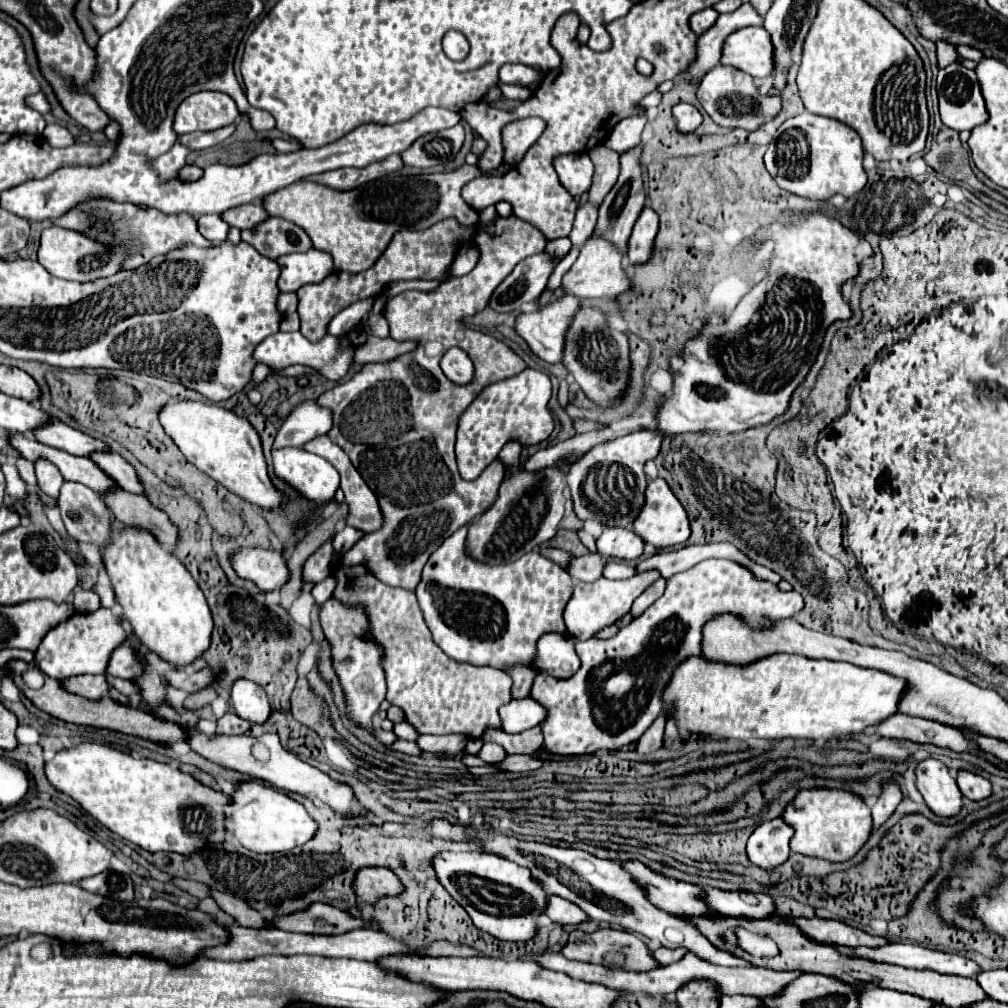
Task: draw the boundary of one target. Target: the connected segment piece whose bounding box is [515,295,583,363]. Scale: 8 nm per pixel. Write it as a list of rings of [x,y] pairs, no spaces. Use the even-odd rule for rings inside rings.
[[[565,295],[561,301],[539,307],[535,313],[523,313],[515,321],[515,331],[529,343],[531,351],[547,363],[561,363],[565,349],[565,331],[573,315],[583,307],[583,299]]]

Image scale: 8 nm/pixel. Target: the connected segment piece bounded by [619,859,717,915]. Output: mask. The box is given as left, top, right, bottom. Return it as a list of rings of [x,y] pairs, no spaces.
[[[627,859],[619,865],[625,867],[641,887],[645,887],[645,895],[649,895],[649,901],[655,907],[677,915],[717,915],[701,901],[701,891],[695,885],[657,873],[637,859]]]

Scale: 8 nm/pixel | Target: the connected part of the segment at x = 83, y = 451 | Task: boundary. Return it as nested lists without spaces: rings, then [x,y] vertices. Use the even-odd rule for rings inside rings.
[[[51,419],[45,427],[35,429],[33,433],[35,433],[37,441],[41,441],[49,447],[67,451],[77,457],[89,457],[89,455],[93,455],[93,451],[111,451],[109,445],[105,445],[101,439],[95,439],[79,429],[73,429],[65,423],[61,423],[59,419]]]

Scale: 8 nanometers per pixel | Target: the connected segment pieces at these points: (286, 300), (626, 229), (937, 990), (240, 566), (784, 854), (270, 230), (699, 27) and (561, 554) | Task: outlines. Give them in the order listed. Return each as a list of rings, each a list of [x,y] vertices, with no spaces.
[[[281,293],[277,299],[277,311],[281,315],[289,315],[297,311],[297,297],[295,293]]]
[[[641,145],[635,147],[629,153],[621,155],[621,175],[615,183],[615,187],[609,191],[605,201],[599,207],[599,219],[593,237],[603,237],[605,241],[611,241],[617,245],[621,253],[627,253],[627,241],[633,231],[633,223],[637,215],[641,215],[645,207],[645,191],[643,191],[643,181],[641,181],[641,169],[639,169],[639,155],[641,155]]]
[[[717,915],[717,919],[693,919],[693,923],[697,923],[697,927],[701,927],[701,935],[705,935],[715,947],[723,945],[717,935],[727,933],[733,925],[739,925],[751,933],[757,935],[765,935],[771,937],[777,947],[779,947],[779,955],[769,959],[769,967],[775,971],[793,971],[799,969],[803,973],[821,973],[821,975],[831,975],[837,977],[849,985],[859,985],[859,983],[877,983],[879,987],[885,989],[893,989],[893,991],[901,991],[901,993],[913,993],[925,999],[933,999],[935,1003],[947,1005],[947,1007],[971,1007],[973,1003],[985,1001],[989,997],[985,997],[979,987],[979,983],[975,979],[969,977],[961,977],[961,975],[941,975],[937,971],[919,971],[919,969],[905,969],[905,967],[897,967],[897,965],[889,965],[889,963],[875,963],[875,961],[867,961],[867,959],[857,959],[857,957],[847,957],[837,953],[833,947],[815,943],[813,939],[807,939],[797,927],[789,925],[789,923],[781,923],[781,921],[773,921],[773,919],[741,919],[741,917],[723,917]]]
[[[241,549],[233,557],[233,569],[237,575],[254,582],[265,593],[270,592],[270,587],[281,589],[289,577],[289,569],[281,551]]]
[[[781,817],[763,821],[759,827],[755,827],[747,841],[749,861],[763,869],[773,869],[781,865],[789,857],[791,835],[793,829],[789,829]]]
[[[269,217],[253,231],[243,231],[241,239],[253,245],[267,259],[277,259],[287,253],[305,253],[313,249],[311,239],[305,235],[305,231],[301,231],[301,227],[279,217]]]
[[[703,9],[703,11],[699,11],[699,13],[695,13],[695,15],[691,17],[689,25],[691,25],[691,29],[693,29],[697,35],[701,35],[701,33],[705,33],[709,27],[713,27],[713,23],[717,21],[717,17],[719,17],[719,13],[717,13],[715,9]]]
[[[539,547],[539,555],[545,555],[547,559],[553,559],[553,563],[563,567],[565,571],[569,569],[569,559],[573,559],[571,553],[563,551],[563,549],[553,549],[553,547]]]

